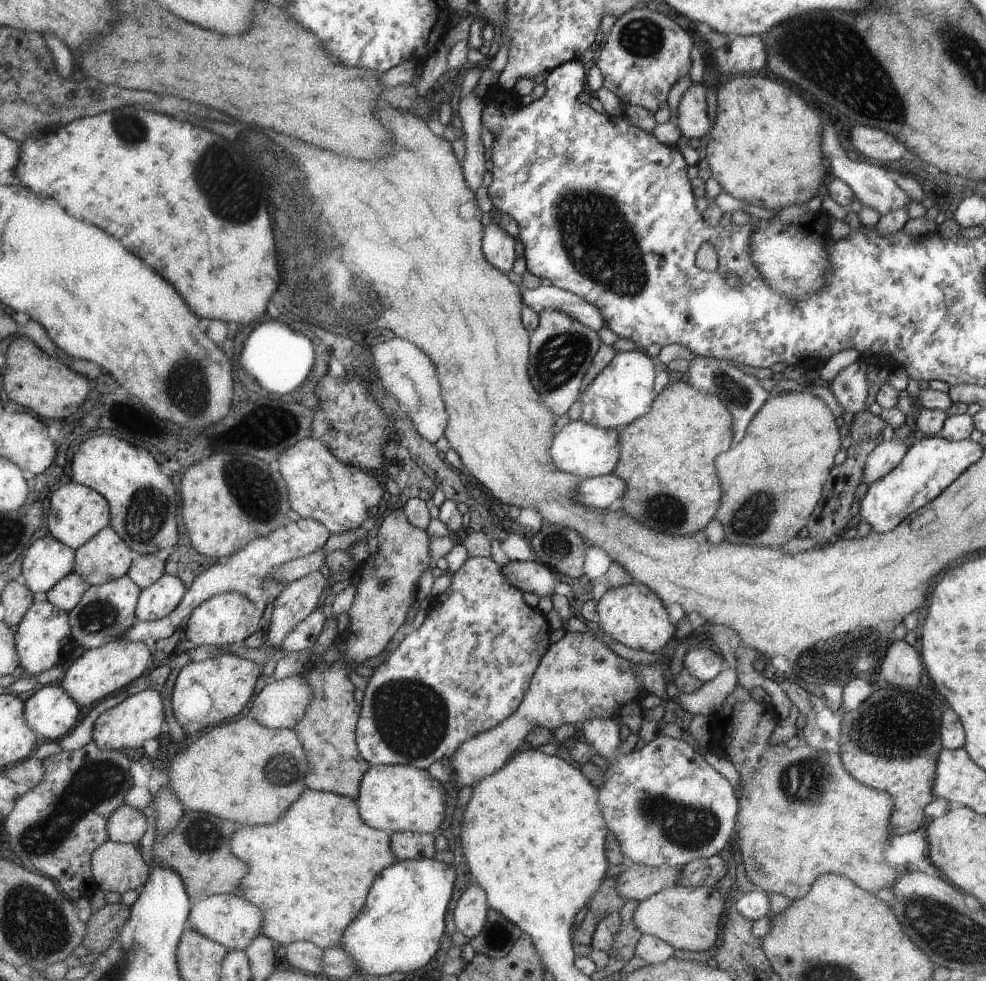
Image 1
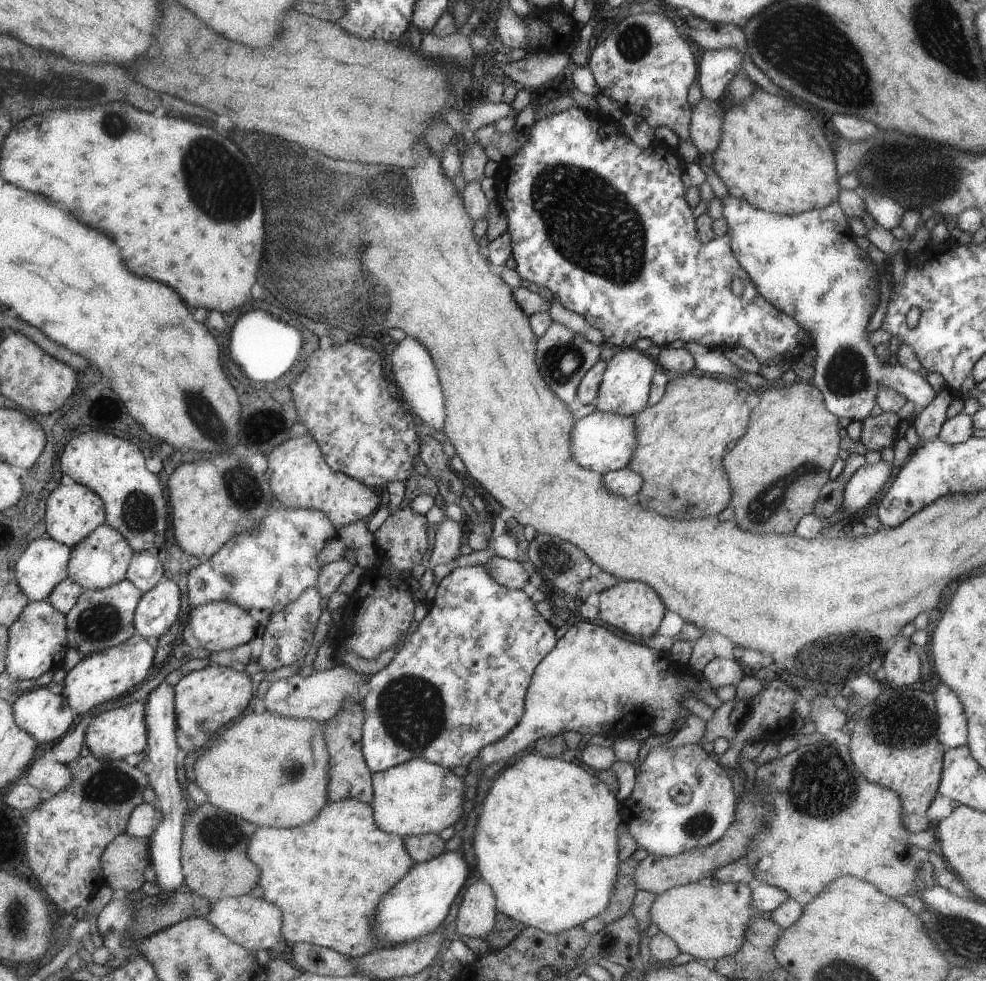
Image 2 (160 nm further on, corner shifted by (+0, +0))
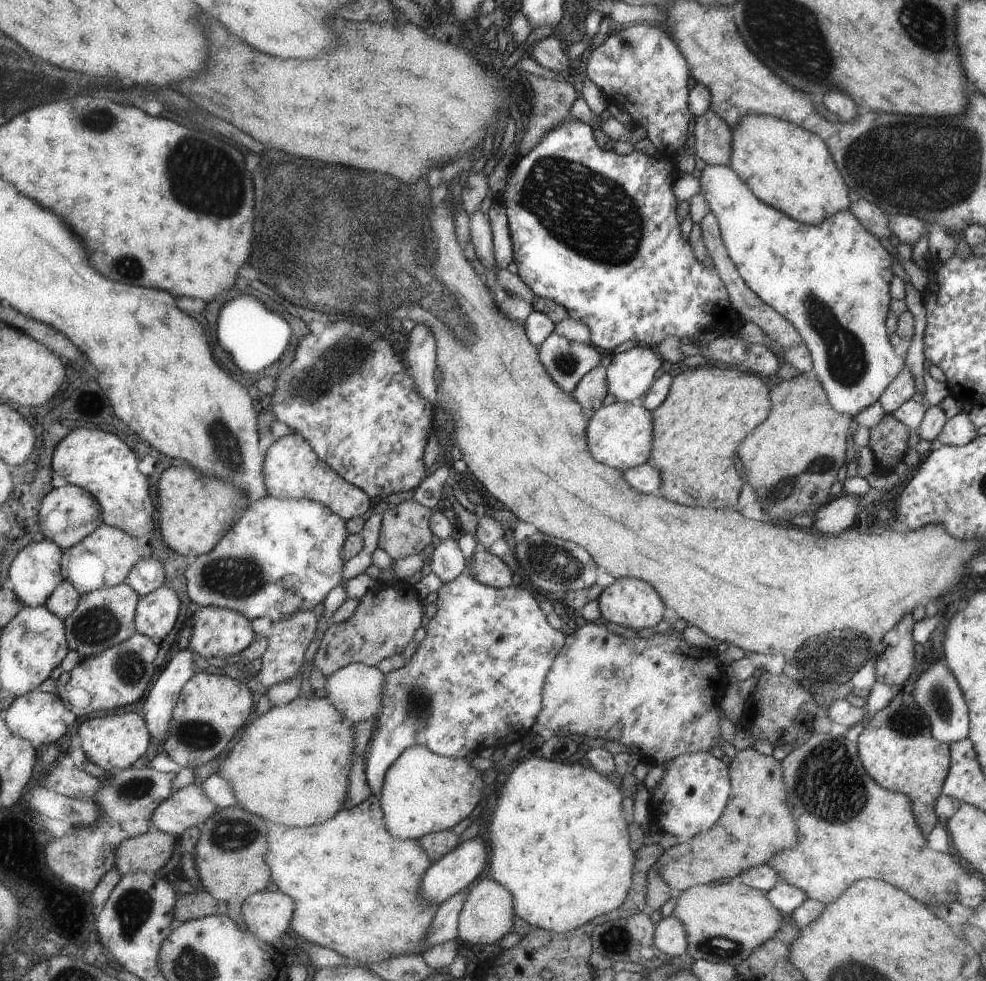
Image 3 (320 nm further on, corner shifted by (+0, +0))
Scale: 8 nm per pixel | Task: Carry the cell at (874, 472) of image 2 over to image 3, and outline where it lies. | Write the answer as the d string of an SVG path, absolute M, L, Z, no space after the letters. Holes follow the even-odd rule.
M849 490L829 499L823 507L810 517L812 525L821 535L836 535L839 531L851 527L851 522L857 520L857 502L861 495L853 495Z

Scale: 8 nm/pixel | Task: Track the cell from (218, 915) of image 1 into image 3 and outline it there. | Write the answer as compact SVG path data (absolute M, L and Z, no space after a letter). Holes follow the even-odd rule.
M265 889L249 895L242 902L239 914L233 918L262 941L284 953L279 938L285 934L294 910L292 897L278 890L272 892Z

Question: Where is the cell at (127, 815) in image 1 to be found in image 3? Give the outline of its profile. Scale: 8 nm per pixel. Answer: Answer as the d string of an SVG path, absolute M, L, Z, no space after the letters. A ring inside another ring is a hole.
M191 783L175 791L161 803L152 818L152 828L180 837L192 826L201 829L219 810L205 794L201 784Z

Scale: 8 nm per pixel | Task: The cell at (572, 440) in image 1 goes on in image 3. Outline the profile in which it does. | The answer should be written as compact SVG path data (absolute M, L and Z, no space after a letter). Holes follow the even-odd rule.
M614 401L591 412L587 445L593 460L611 468L625 469L649 462L652 450L652 412L641 403Z

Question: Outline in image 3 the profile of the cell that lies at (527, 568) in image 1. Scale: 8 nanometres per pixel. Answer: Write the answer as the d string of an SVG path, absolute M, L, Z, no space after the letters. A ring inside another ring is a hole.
M476 549L467 559L466 571L474 581L498 589L511 584L512 574L507 567L499 557L487 550Z

